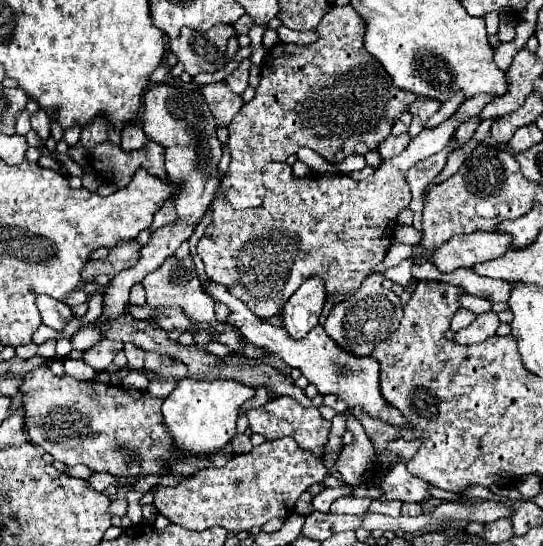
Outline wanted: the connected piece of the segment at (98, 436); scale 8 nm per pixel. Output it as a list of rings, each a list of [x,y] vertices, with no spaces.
[[[39,366],[23,378],[19,392],[29,440],[43,446],[49,454],[51,440],[83,440],[83,460],[95,472],[109,472],[119,478],[143,478],[149,474],[163,476],[165,458],[169,458],[169,450],[173,450],[173,464],[167,466],[167,474],[193,476],[201,468],[221,468],[235,456],[229,452],[213,452],[201,458],[181,454],[173,446],[173,436],[165,430],[161,414],[163,398],[151,396],[147,390],[127,390],[123,386],[103,382],[83,382],[71,376],[55,376],[47,366]]]

